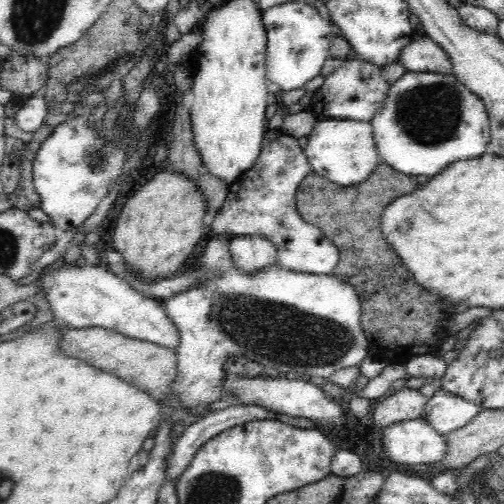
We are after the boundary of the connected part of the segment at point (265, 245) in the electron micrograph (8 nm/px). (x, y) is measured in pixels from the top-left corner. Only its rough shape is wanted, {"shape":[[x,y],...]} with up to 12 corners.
{"shape":[[262,235],[231,236],[238,272],[266,271],[277,263]]}

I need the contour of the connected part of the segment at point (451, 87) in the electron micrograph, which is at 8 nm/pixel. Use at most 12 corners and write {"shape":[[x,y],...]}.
{"shape":[[406,71],[371,123],[380,161],[436,176],[482,156],[485,105]]}

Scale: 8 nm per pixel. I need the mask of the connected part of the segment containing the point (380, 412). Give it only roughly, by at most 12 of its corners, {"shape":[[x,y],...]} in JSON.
{"shape":[[402,388],[372,406],[376,428],[424,418],[427,398]]}

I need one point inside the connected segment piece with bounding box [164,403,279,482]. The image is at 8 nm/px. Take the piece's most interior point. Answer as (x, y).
(192, 438)

